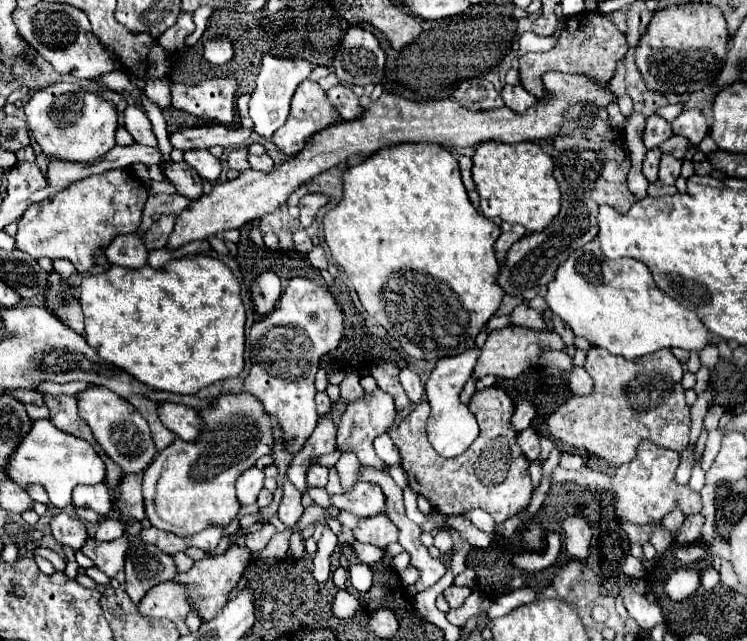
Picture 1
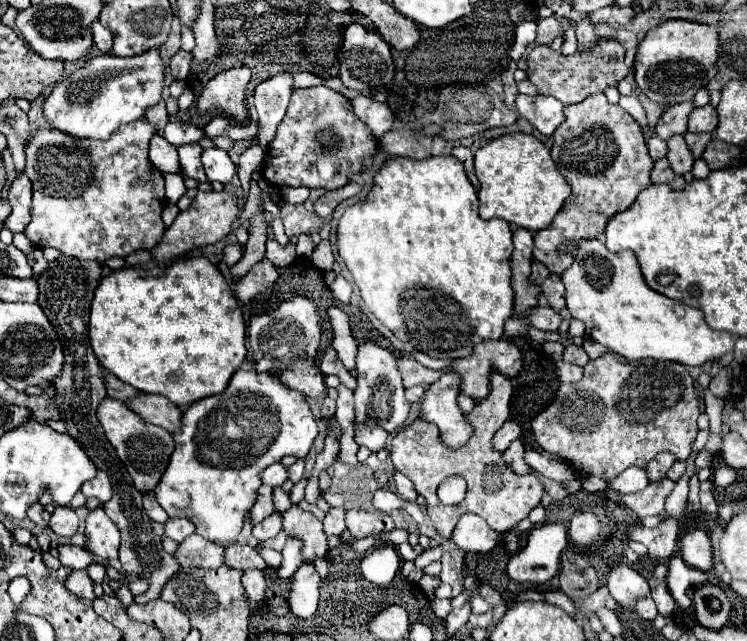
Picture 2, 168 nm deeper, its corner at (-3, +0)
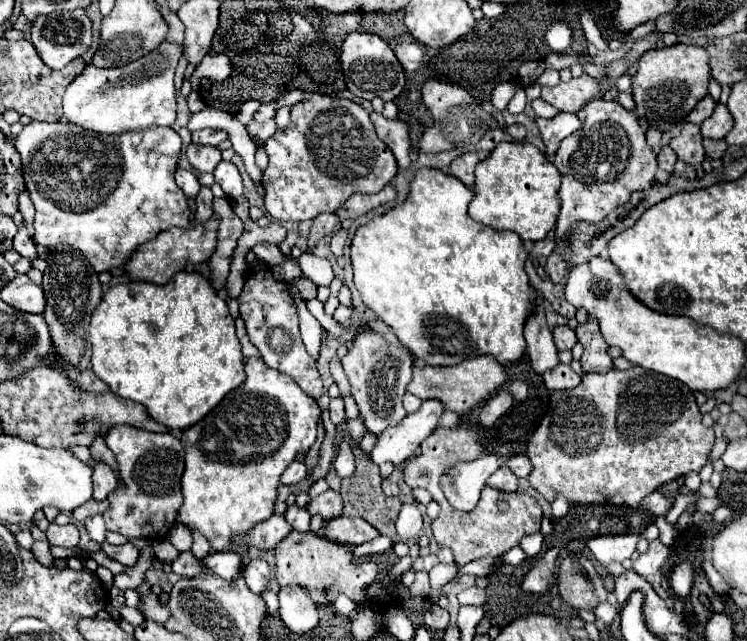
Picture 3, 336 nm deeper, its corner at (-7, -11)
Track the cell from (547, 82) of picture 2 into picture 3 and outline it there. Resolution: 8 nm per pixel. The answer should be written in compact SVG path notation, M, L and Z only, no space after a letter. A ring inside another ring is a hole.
M581 75L577 79L571 79L567 83L559 83L555 87L541 87L541 99L547 101L549 105L557 107L559 111L567 113L577 113L581 107L585 107L589 101L601 97L601 85L597 79L589 75Z

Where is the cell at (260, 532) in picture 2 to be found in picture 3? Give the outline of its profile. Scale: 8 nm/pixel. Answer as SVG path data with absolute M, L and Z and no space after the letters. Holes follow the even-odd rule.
M271 515L271 519L259 523L259 527L255 527L255 531L251 531L251 535L247 535L245 545L269 551L269 549L275 549L277 543L281 539L285 539L289 531L291 531L291 527L285 521L285 517Z

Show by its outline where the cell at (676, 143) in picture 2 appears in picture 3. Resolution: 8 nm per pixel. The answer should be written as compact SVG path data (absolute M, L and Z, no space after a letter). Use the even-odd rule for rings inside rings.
M683 125L681 127L681 133L677 137L671 139L669 147L677 153L677 157L693 167L693 169L699 169L703 159L705 159L705 151L703 151L703 145L701 145L701 131L697 125Z

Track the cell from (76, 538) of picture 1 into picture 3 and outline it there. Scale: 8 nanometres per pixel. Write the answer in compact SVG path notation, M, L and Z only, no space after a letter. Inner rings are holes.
M51 523L47 529L47 539L51 545L59 545L59 547L69 549L69 547L75 547L79 543L79 529L73 523L69 523L65 527Z

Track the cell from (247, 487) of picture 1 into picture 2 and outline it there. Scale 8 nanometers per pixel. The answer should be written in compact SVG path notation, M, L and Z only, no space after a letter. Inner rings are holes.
M271 464L261 474L263 484L269 484L269 486L281 486L287 478L289 478L289 474L287 474L287 468L283 464Z

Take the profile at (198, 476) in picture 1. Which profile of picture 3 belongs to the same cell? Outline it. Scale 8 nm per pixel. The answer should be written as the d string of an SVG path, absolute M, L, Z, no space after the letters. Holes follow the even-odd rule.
M261 357L245 359L245 373L247 379L243 385L233 389L211 413L181 435L185 471L181 477L183 505L177 511L177 521L207 537L213 551L227 551L233 537L249 533L257 523L273 515L279 475L297 459L297 455L305 455L311 449L321 419L317 401L307 397L291 377L271 371Z

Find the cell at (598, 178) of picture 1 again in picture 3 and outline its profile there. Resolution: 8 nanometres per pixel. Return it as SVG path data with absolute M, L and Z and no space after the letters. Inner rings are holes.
M595 99L577 113L581 129L561 141L555 155L555 167L561 173L561 211L555 227L555 251L545 261L545 273L553 283L567 283L571 271L571 245L567 235L573 223L587 221L599 223L611 211L625 205L633 191L649 189L655 183L657 161L651 147L645 143L645 131L641 129L635 113L623 109L617 101Z

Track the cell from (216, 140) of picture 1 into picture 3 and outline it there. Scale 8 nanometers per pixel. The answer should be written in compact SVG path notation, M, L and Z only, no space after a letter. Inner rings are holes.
M251 121L249 125L247 125L247 133L253 137L253 139L257 139L257 141L265 141L267 137L271 137L271 133L275 133L277 129L275 129L275 123L271 121L271 123L257 123L257 121Z

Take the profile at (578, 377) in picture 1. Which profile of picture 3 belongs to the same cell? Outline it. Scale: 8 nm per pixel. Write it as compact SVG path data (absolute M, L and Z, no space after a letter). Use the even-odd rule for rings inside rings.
M559 363L557 367L543 373L543 381L549 391L563 391L563 389L577 387L581 383L581 377L575 371L571 371L569 365Z

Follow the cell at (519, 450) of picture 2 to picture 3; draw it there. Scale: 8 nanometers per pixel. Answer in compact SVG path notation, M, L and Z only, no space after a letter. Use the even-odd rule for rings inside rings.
M501 465L501 467L489 477L487 485L495 487L495 489L501 489L501 491L517 491L519 479L517 479L517 475L515 475L507 465Z

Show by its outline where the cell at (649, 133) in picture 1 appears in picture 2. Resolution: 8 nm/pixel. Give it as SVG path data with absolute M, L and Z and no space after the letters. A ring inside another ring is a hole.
M693 100L675 104L675 106L669 106L665 110L665 114L661 116L661 120L659 120L657 128L655 128L655 134L661 140L669 140L675 134L685 134L687 132L687 120L689 120L689 114L693 110L695 110Z

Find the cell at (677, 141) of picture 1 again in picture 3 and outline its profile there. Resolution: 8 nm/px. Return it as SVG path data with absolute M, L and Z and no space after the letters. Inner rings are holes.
M703 139L703 147L705 147L705 153L709 159L721 159L727 149L727 143L725 143L725 139L719 139L719 141Z

